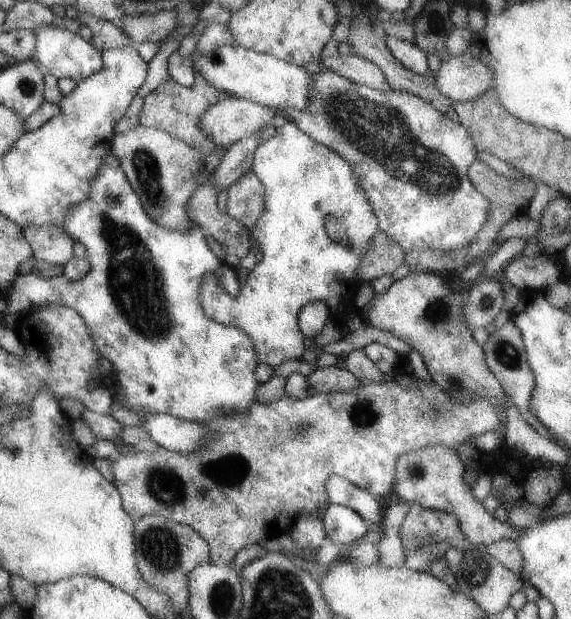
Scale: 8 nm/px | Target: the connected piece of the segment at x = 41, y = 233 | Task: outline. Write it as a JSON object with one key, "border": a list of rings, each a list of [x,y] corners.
{"border":[[[61,226],[26,227],[22,234],[32,247],[33,256],[44,262],[65,265],[73,258],[73,238]]]}

